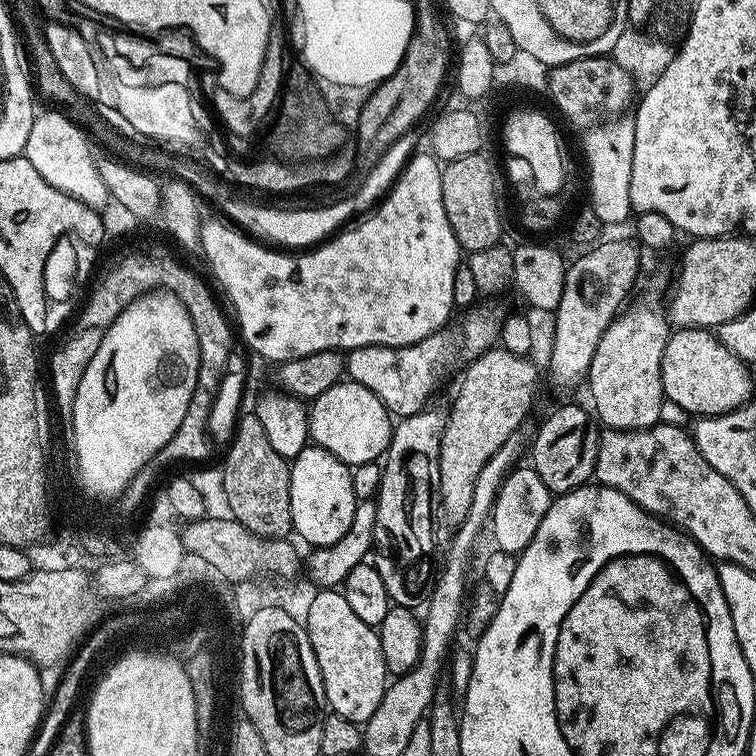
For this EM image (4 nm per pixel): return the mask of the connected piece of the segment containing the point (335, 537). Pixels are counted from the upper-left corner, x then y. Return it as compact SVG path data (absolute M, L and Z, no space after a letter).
M309 446L290 462L290 514L293 533L312 548L325 548L338 542L352 529L358 501L352 485L352 468L344 464L330 450Z

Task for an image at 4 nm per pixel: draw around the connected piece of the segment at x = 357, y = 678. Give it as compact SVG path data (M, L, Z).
M340 590L317 591L314 603L310 605L306 627L314 658L318 658L318 670L322 674L329 709L342 714L342 718L350 718L350 722L364 726L378 710L390 683L390 673L382 658L379 631L354 614L350 602L346 602Z

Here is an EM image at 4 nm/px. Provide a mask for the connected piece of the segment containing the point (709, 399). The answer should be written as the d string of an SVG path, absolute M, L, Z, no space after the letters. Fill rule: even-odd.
M676 328L671 333L666 342L666 350L662 354L662 386L664 387L664 395L670 402L676 402L686 413L693 417L701 416L721 416L727 412L733 412L735 408L744 408L749 403L748 399L752 396L752 376L748 373L749 365L745 361L740 360L734 354L730 354L730 350L726 350L726 346L722 346L719 335L713 334L706 328Z

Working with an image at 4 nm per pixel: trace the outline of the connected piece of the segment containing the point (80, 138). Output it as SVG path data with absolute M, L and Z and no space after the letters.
M48 110L52 112L37 111L32 118L30 138L26 138L23 155L58 190L70 194L78 202L97 210L103 209L104 203L109 203L108 187L100 173L97 157L92 157L92 148L88 145L89 137L85 129L63 111Z

